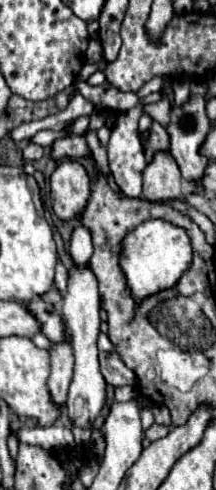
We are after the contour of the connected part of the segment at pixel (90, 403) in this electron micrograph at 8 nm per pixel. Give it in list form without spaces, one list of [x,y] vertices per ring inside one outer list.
[[[85,225],[75,227],[75,231],[71,235],[69,253],[75,259],[77,269],[69,271],[69,285],[67,285],[67,293],[63,297],[63,317],[71,331],[73,351],[75,351],[75,373],[73,373],[73,381],[69,387],[67,413],[69,413],[69,419],[73,421],[73,425],[91,429],[93,421],[97,419],[97,415],[101,413],[101,409],[105,405],[105,379],[103,379],[103,375],[99,371],[99,363],[97,363],[97,335],[99,335],[99,323],[101,323],[99,291],[97,291],[95,275],[89,269],[85,269],[85,265],[93,253],[91,231]]]

